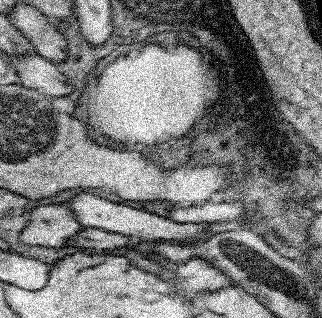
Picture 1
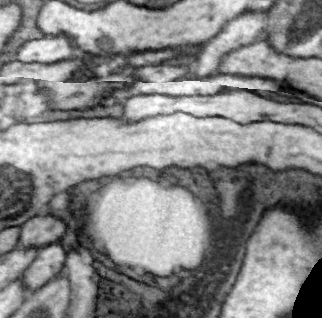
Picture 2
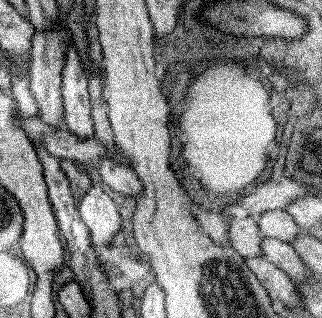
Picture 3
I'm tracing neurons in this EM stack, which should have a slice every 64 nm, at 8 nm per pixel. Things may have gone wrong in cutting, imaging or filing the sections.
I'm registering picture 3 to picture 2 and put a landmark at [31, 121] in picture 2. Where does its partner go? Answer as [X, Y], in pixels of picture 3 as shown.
[147, 273]

